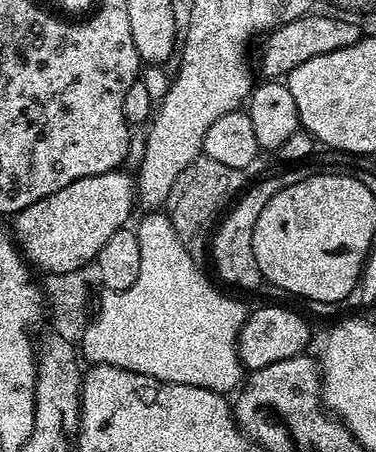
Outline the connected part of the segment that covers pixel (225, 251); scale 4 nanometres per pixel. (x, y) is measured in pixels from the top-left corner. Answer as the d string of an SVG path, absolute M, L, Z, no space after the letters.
M288 168L285 174L276 174L273 178L264 178L261 182L256 182L247 187L233 201L230 209L219 219L214 233L210 238L210 262L216 265L215 277L223 283L225 287L237 286L240 290L252 290L256 285L261 285L260 269L258 260L254 260L254 224L258 224L258 216L262 213L262 208L266 208L266 203L270 201L270 196L274 196L282 188L294 184L302 176L299 169Z

